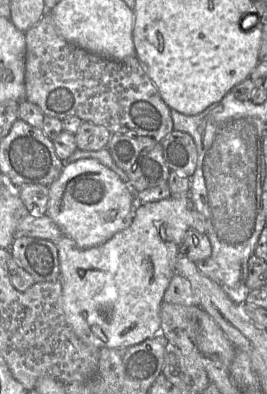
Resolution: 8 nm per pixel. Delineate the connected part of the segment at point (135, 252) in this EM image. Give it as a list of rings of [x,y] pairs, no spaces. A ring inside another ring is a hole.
[[[190,197],[170,198],[141,204],[135,208],[132,224],[104,244],[81,249],[69,237],[56,242],[62,284],[62,308],[67,322],[83,342],[101,348],[132,346],[162,333],[161,307],[165,292],[176,274],[176,262],[187,231],[192,229],[193,206]]]

